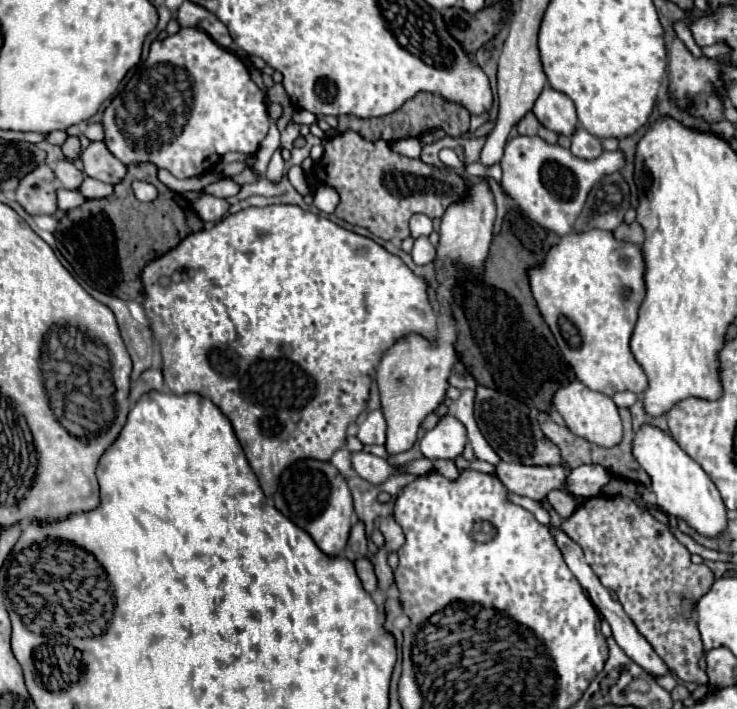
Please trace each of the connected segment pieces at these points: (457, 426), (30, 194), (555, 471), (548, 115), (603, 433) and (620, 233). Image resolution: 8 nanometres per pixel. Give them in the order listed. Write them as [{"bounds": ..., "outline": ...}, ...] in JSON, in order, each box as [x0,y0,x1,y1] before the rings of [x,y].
[{"bounds":[420,415,466,459],"outline":[[[444,415],[438,425],[420,439],[420,449],[426,459],[456,459],[466,445],[466,427],[454,417]]]},{"bounds":[16,165,58,215],"outline":[[[38,165],[34,173],[28,173],[18,189],[16,201],[24,207],[28,215],[54,215],[58,209],[54,173],[48,165]]]},{"bounds":[496,461,568,503],"outline":[[[500,461],[496,465],[496,475],[512,493],[524,495],[528,499],[534,499],[536,503],[542,503],[542,499],[552,489],[564,489],[568,469],[562,465],[530,467],[530,465]]]},{"bounds":[534,85,578,135],"outline":[[[546,85],[536,99],[534,113],[542,125],[562,135],[572,135],[578,123],[572,99],[566,93],[552,89],[550,85]]]},{"bounds":[552,381,622,447],"outline":[[[572,381],[564,387],[560,387],[552,395],[552,407],[558,411],[564,425],[576,437],[582,437],[582,439],[586,439],[590,443],[596,443],[600,447],[614,447],[622,439],[622,423],[620,423],[620,415],[618,415],[618,409],[616,409],[614,401],[610,397],[602,395],[602,393],[596,393],[596,391],[588,389],[580,381]]]},{"bounds":[614,221,644,243],"outline":[[[632,221],[632,223],[622,223],[614,229],[614,235],[622,241],[632,241],[632,243],[642,243],[644,241],[644,229],[638,221]]]}]

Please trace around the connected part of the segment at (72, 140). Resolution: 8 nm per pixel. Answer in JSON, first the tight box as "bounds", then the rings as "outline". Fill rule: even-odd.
{"bounds":[62,137,80,159],"outline":[[[68,137],[66,143],[62,145],[62,153],[66,159],[76,159],[80,155],[80,141],[78,137]]]}

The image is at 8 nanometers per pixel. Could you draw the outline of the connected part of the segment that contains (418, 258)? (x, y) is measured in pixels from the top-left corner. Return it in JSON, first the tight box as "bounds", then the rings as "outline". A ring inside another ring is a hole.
{"bounds":[412,237,436,265],"outline":[[[418,237],[418,239],[414,239],[414,247],[412,247],[412,259],[414,259],[414,263],[416,265],[426,265],[426,263],[430,263],[430,261],[434,261],[434,257],[436,257],[436,247],[430,243],[430,239],[428,237]]]}

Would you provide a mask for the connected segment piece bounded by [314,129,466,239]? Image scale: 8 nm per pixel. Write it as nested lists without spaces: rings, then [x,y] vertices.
[[[352,129],[326,141],[324,155],[314,165],[314,173],[340,195],[336,217],[366,227],[382,239],[410,237],[408,219],[414,213],[424,213],[430,219],[442,217],[446,205],[458,201],[462,189],[466,189],[466,181],[458,173],[398,155],[384,139],[368,141]]]

